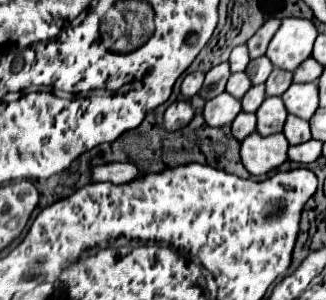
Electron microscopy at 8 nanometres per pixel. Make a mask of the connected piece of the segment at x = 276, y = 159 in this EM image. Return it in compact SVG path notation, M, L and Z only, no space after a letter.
M252 133L242 141L240 155L250 175L264 175L280 167L288 159L286 149L288 149L288 141L282 133L268 135L268 137Z

